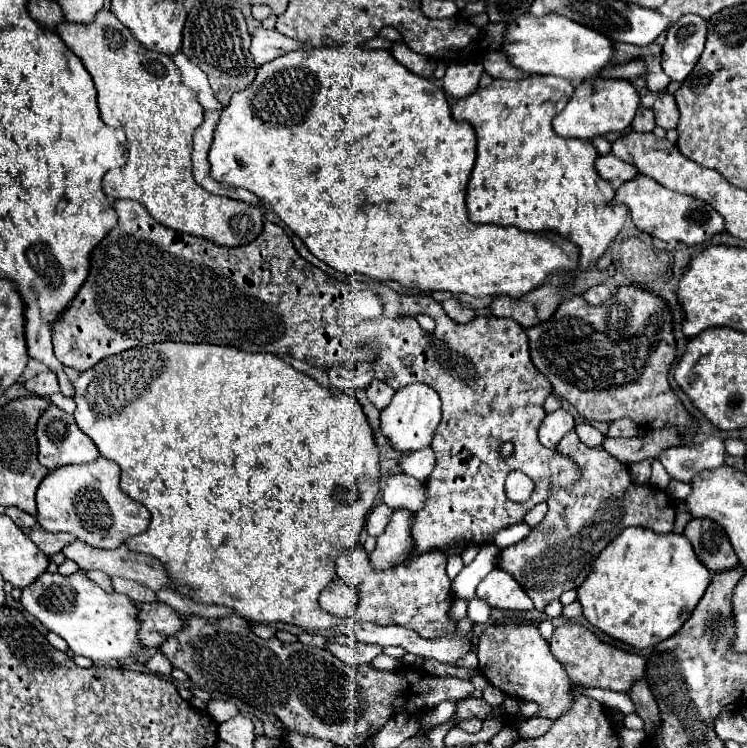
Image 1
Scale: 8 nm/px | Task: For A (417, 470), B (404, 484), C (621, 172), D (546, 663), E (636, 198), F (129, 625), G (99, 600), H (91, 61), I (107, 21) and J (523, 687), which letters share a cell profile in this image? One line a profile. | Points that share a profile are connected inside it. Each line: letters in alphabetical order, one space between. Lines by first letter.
A
B
C
D J
E
F G
H I

